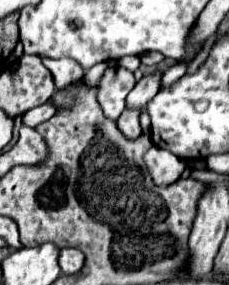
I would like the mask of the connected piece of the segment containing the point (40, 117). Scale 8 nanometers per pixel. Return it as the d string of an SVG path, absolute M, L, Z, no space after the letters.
M46 102L42 106L36 106L36 108L28 110L28 112L24 112L22 114L22 124L30 126L30 128L36 128L38 124L50 120L52 116L54 116L54 106L50 102Z

